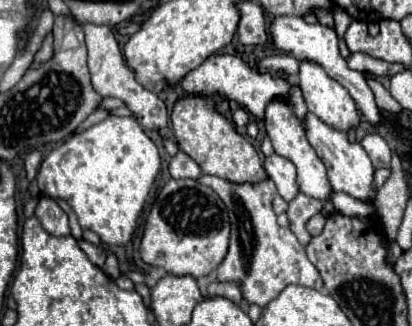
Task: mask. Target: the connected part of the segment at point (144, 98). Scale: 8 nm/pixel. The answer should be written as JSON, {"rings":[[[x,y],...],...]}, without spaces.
{"rings":[[[85,24],[83,26],[83,32],[85,32],[85,42],[87,42],[87,50],[89,50],[89,72],[91,72],[91,84],[95,88],[95,92],[101,92],[103,98],[119,98],[127,104],[127,108],[139,118],[139,124],[149,130],[159,130],[159,134],[163,136],[165,140],[165,150],[173,156],[179,148],[177,144],[173,144],[173,134],[171,130],[167,128],[167,110],[165,110],[165,104],[157,98],[157,94],[149,92],[147,88],[143,88],[133,72],[129,70],[129,66],[125,64],[125,58],[123,58],[123,52],[115,40],[115,34],[111,30],[111,26],[97,26],[97,24]]]}

